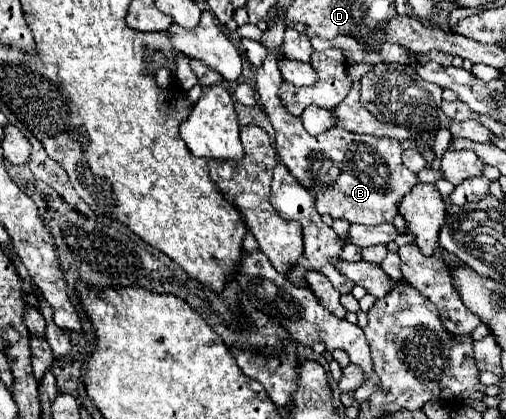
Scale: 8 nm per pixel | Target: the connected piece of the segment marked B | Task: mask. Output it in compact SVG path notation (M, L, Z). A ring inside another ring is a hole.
M275 19L271 23L271 27L265 31L261 43L269 49L269 57L265 59L265 63L257 69L257 91L261 97L261 105L275 129L275 149L279 155L279 161L291 171L291 175L303 185L307 187L313 195L315 195L315 207L317 213L321 215L331 215L333 219L345 219L347 223L359 223L359 225L371 225L377 227L381 223L393 221L393 217L397 215L397 205L399 201L419 183L417 175L411 173L403 163L401 163L401 145L397 139L389 139L389 137L369 137L369 135L357 135L357 133L349 133L343 129L329 129L321 135L309 135L299 117L291 115L285 111L285 107L281 105L277 91L279 91L283 77L281 71L277 69L277 55L281 53L281 45L283 45L283 31L285 31L285 23L283 19ZM315 161L321 161L321 167L311 167L315 165Z

